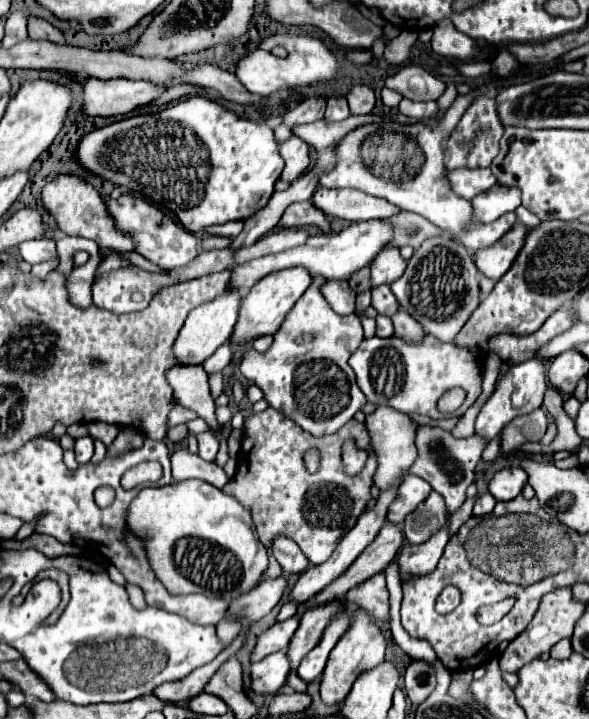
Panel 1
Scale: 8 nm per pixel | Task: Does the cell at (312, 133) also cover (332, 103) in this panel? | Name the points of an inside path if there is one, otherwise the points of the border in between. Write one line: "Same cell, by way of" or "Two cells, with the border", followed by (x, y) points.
Two cells, with the border (324, 119), (327, 122), (335, 123), (345, 121), (347, 118), (349, 118), (349, 116), (353, 115)

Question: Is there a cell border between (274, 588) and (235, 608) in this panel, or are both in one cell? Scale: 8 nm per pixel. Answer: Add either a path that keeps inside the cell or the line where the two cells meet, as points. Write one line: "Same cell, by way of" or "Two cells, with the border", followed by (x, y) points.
Same cell, by way of (255, 598)

